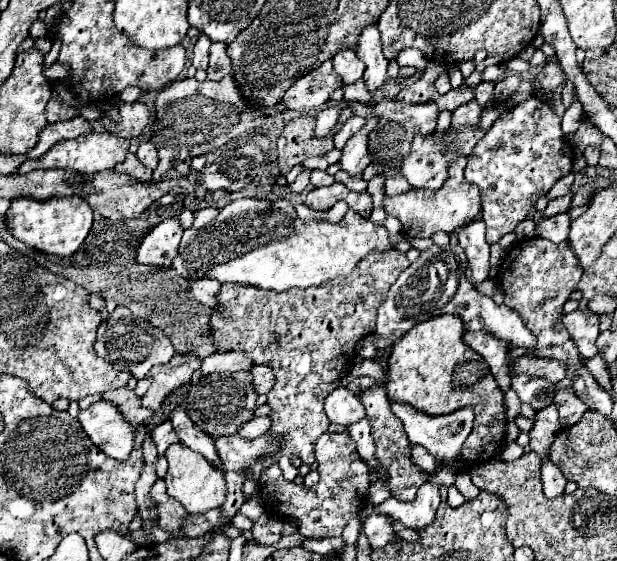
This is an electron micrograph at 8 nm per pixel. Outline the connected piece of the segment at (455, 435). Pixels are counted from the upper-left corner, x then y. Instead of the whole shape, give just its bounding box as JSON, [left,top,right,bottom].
[392,404,474,468]

